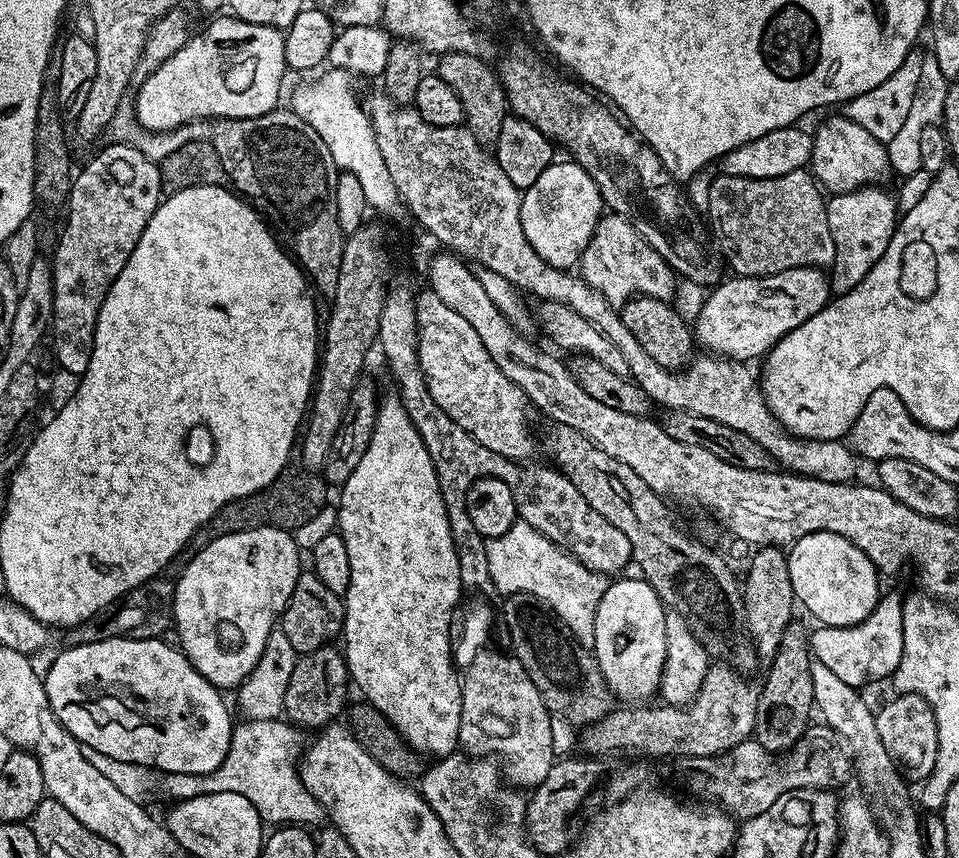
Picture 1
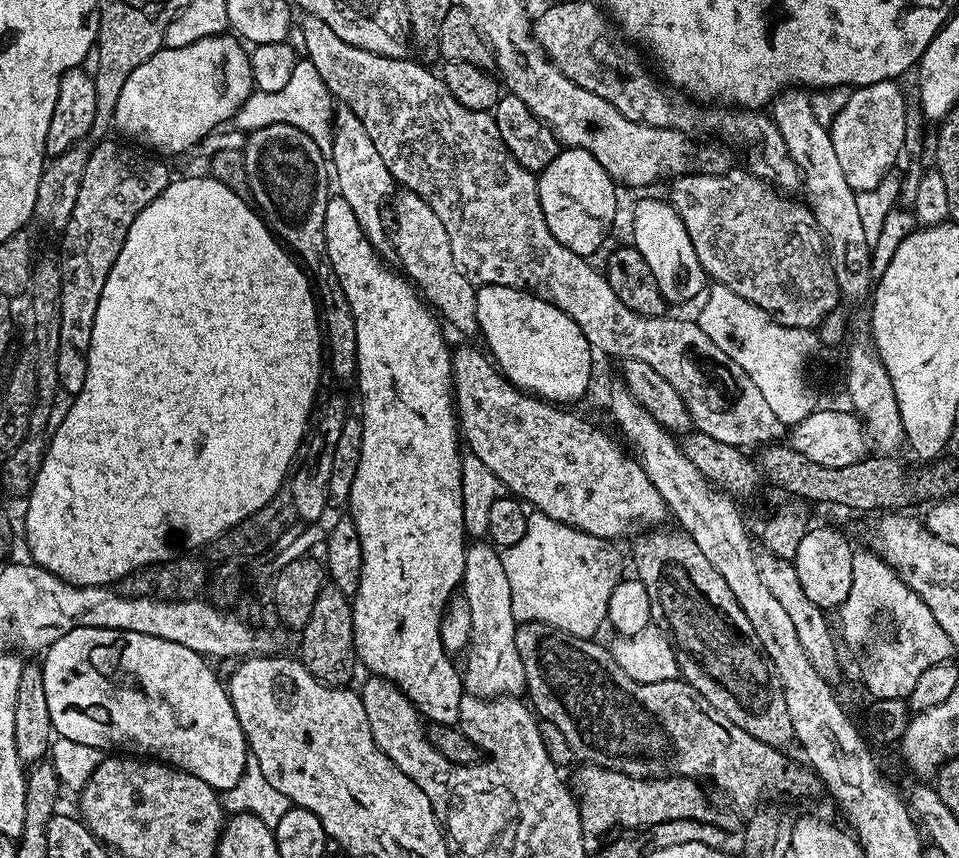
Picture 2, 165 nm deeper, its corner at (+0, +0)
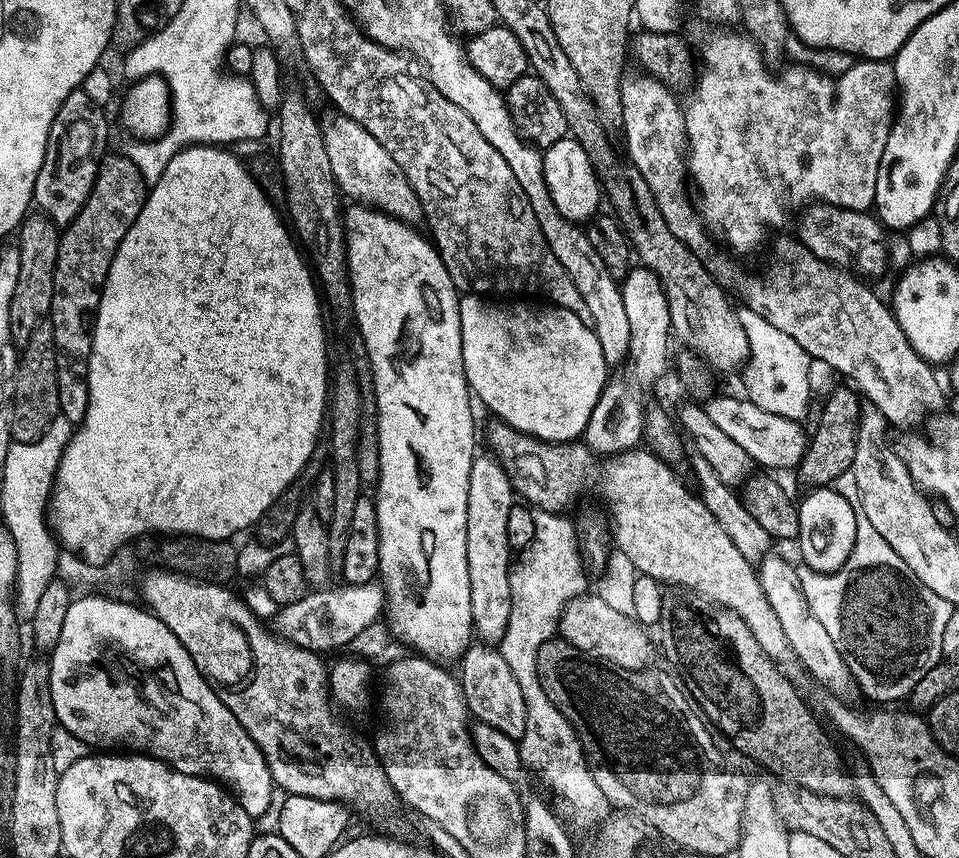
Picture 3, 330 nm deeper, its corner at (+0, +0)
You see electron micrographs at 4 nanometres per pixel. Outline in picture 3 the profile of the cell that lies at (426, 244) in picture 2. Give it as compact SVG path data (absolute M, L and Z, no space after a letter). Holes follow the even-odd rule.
M335 115L328 121L325 119L322 127L326 155L330 157L330 170L336 179L337 188L357 205L385 212L387 216L394 216L406 224L419 225L422 220L420 200L414 194L406 174L402 174L402 166L398 166L398 162L390 158L386 146L382 146L382 142L378 142L378 138L370 134L370 130L366 130L349 116Z

